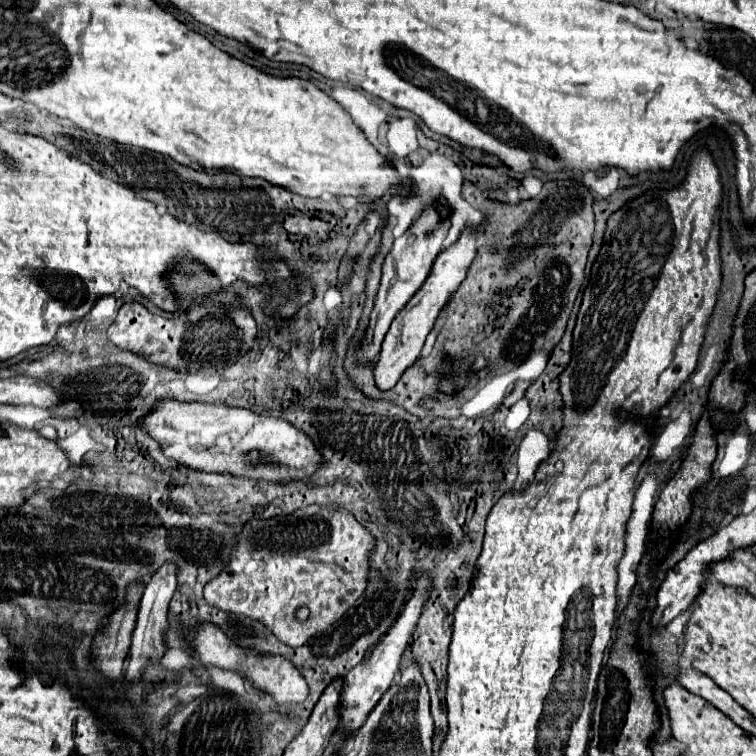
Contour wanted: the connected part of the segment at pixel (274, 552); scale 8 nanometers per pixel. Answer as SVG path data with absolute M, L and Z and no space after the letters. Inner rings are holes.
M313 504L289 516L271 518L267 522L261 520L257 524L249 522L239 534L239 544L233 552L229 568L207 584L205 600L221 610L261 620L287 646L301 646L311 636L323 632L323 628L339 620L363 594L369 572L367 552L371 552L371 532L367 532L367 528L363 528L351 512L343 512L343 508L331 510ZM301 606L311 610L311 626L303 626L303 622L297 620L297 610Z

